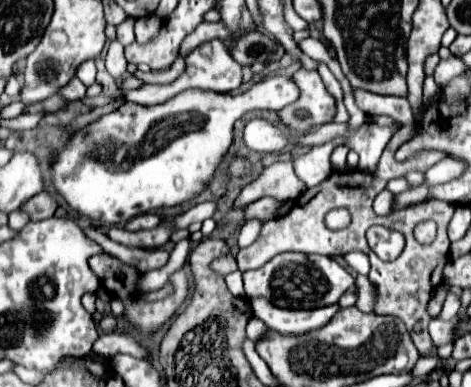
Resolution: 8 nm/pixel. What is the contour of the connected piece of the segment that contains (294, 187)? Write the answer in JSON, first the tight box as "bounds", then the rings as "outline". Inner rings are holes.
{"bounds":[234,161,304,209],"outline":[[[292,161],[288,163],[274,163],[270,167],[266,167],[252,183],[248,183],[240,195],[234,201],[234,209],[246,207],[248,203],[260,199],[260,197],[274,197],[280,201],[286,199],[296,199],[304,193],[304,185],[300,183],[300,179],[296,177],[294,169],[292,169]]]}

